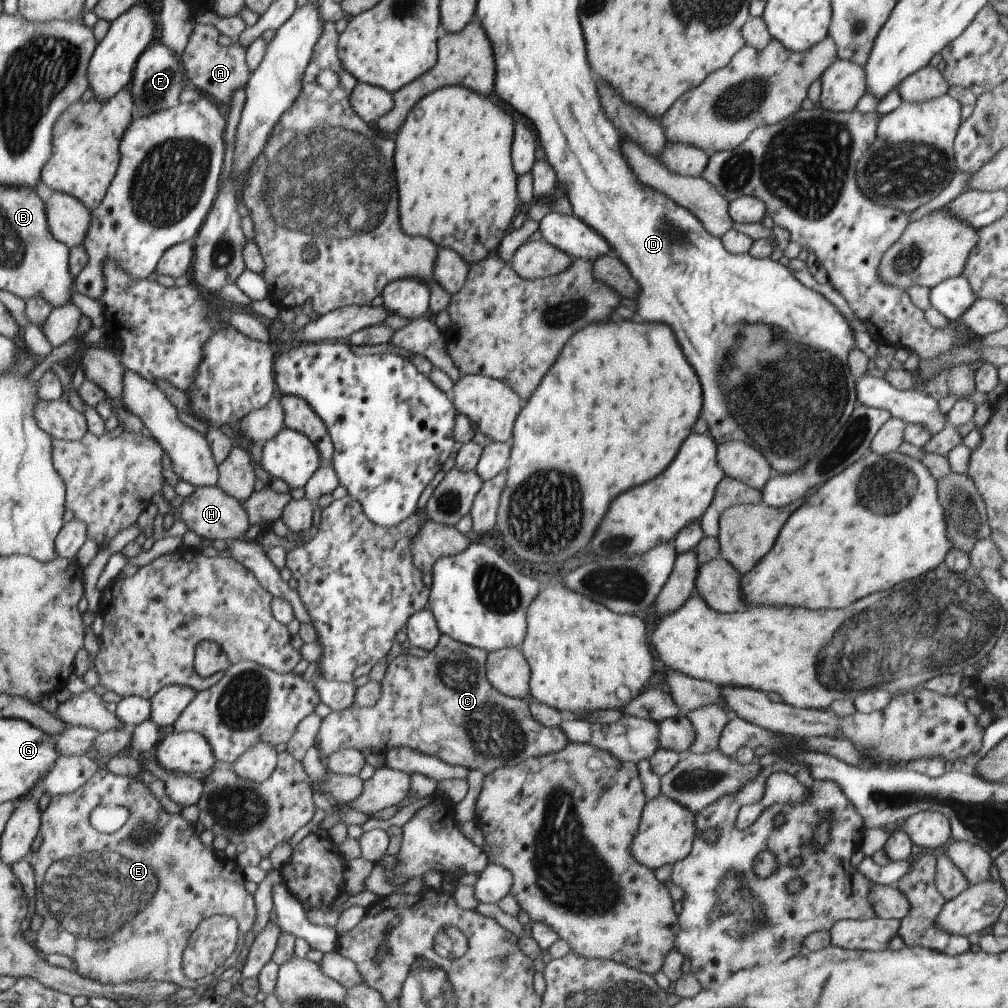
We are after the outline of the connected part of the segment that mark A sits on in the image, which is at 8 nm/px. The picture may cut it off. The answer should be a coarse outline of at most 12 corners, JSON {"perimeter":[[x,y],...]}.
{"perimeter":[[195,24],[180,56],[186,80],[230,105],[248,84],[247,50]]}

